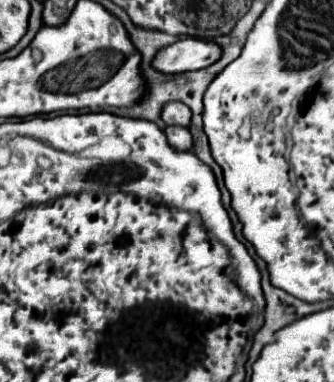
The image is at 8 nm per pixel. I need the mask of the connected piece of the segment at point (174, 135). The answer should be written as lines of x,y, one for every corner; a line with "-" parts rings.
166,127
166,137
170,147
174,147
176,151
190,151
192,149
192,137
188,129
182,127

